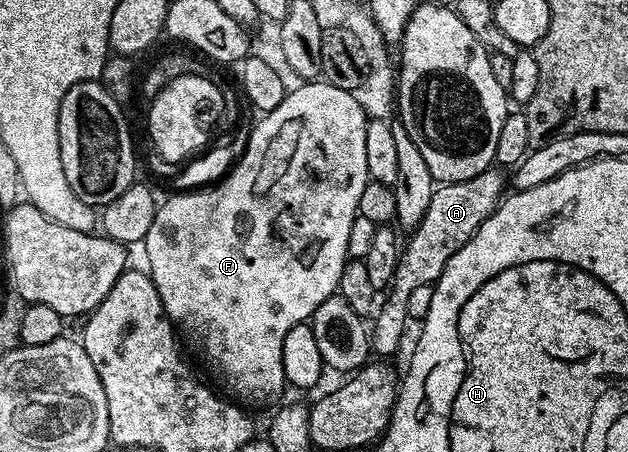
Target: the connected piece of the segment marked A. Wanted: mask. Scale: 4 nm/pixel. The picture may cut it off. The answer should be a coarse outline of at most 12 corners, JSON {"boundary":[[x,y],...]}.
{"boundary":[[493,166],[440,184],[403,245],[375,309],[370,348],[399,350],[410,294],[496,212],[506,176]]}

